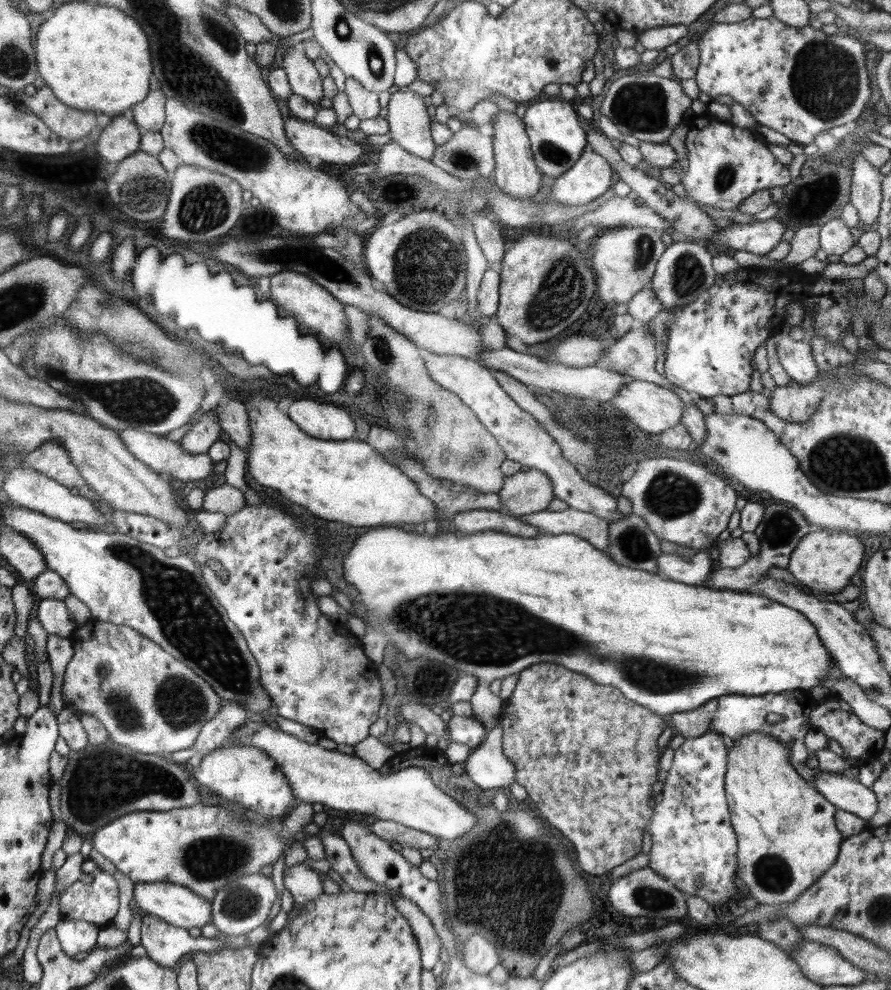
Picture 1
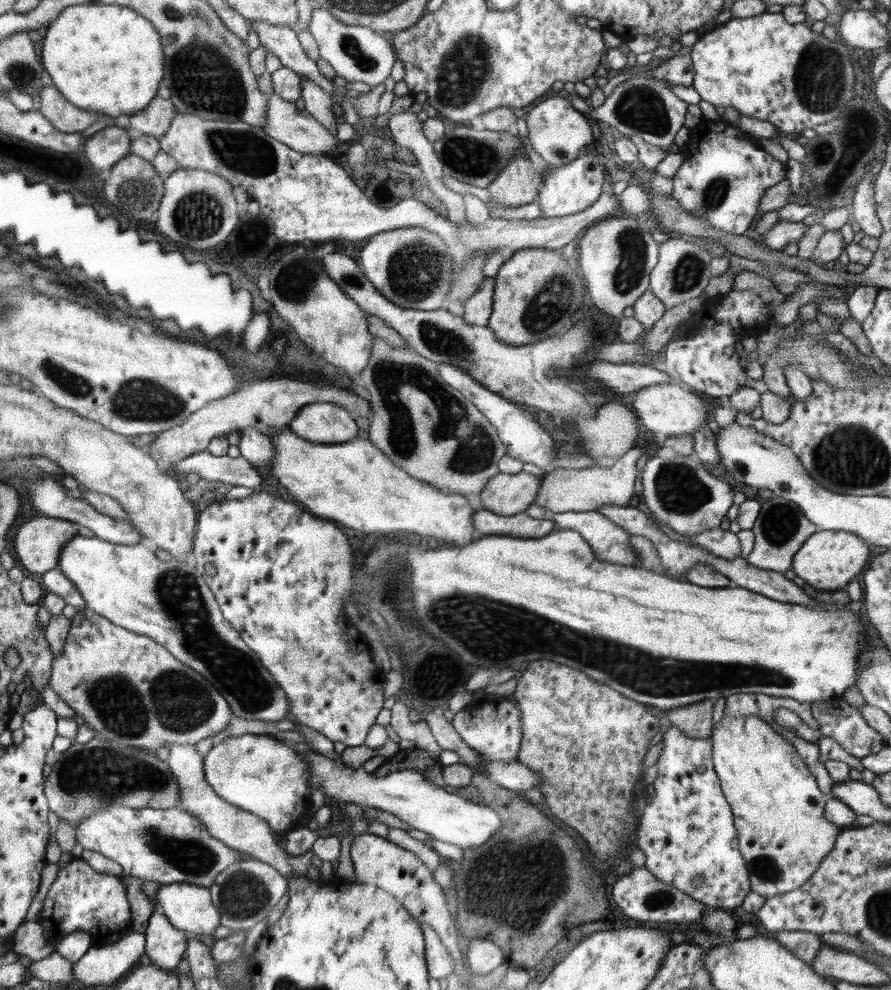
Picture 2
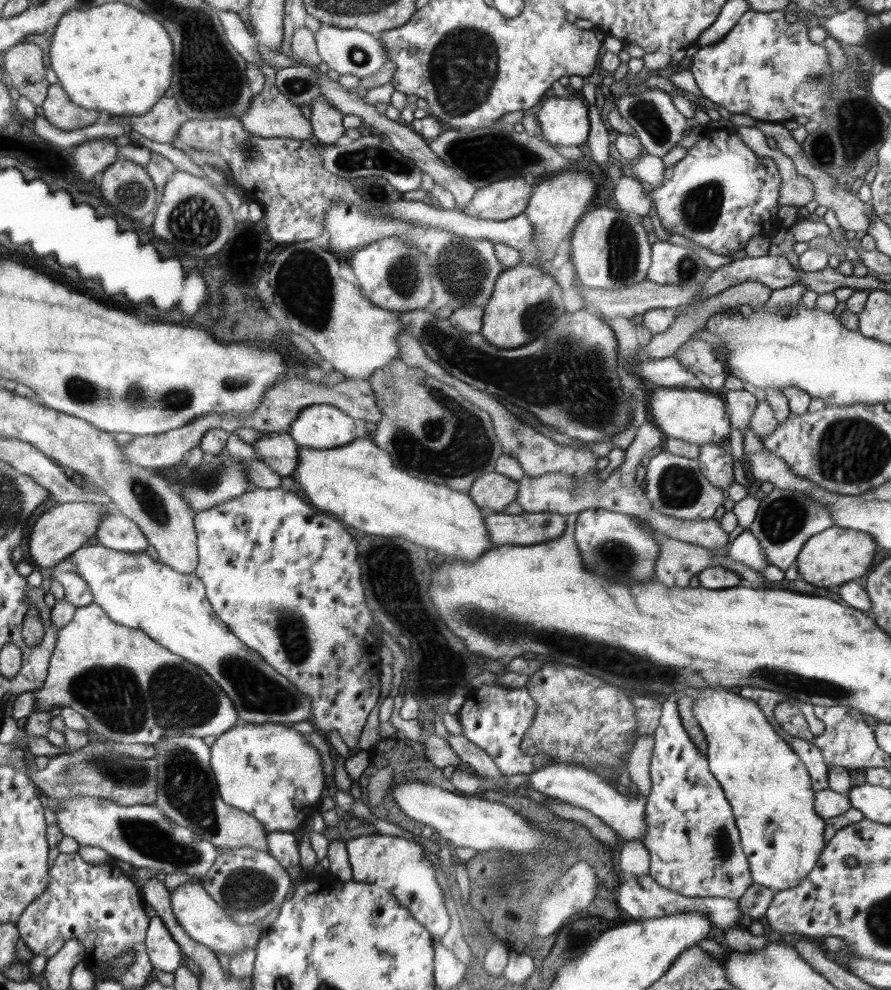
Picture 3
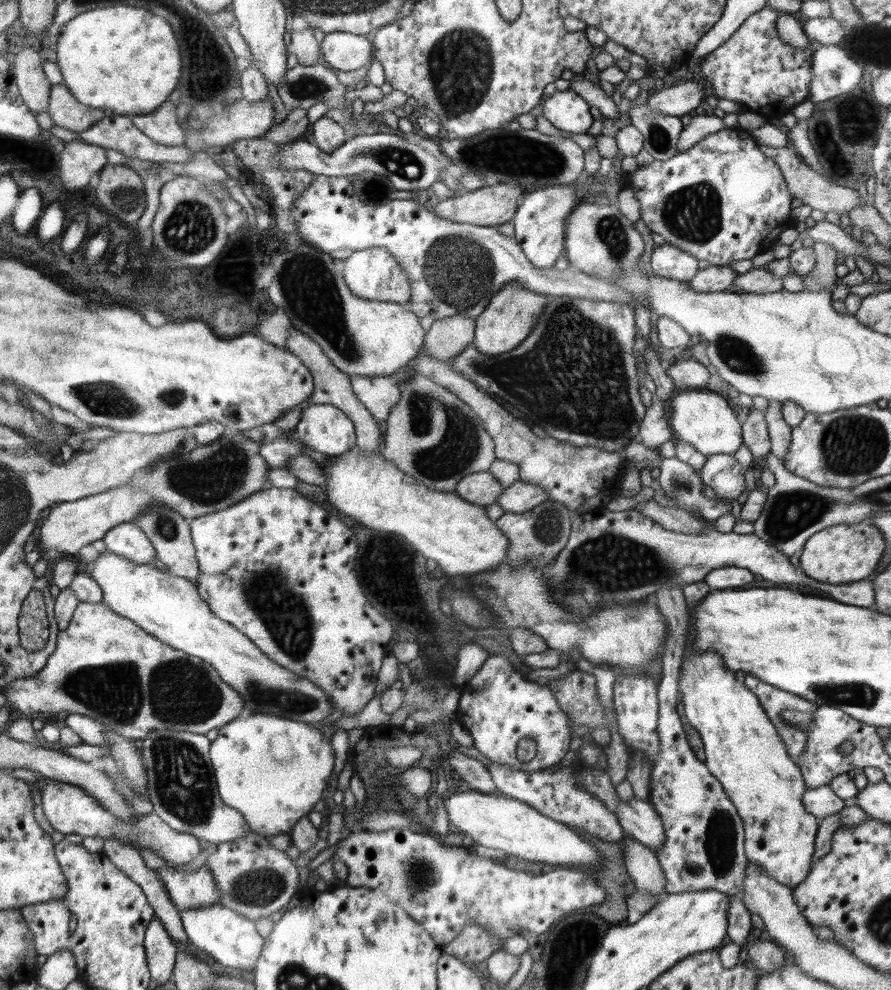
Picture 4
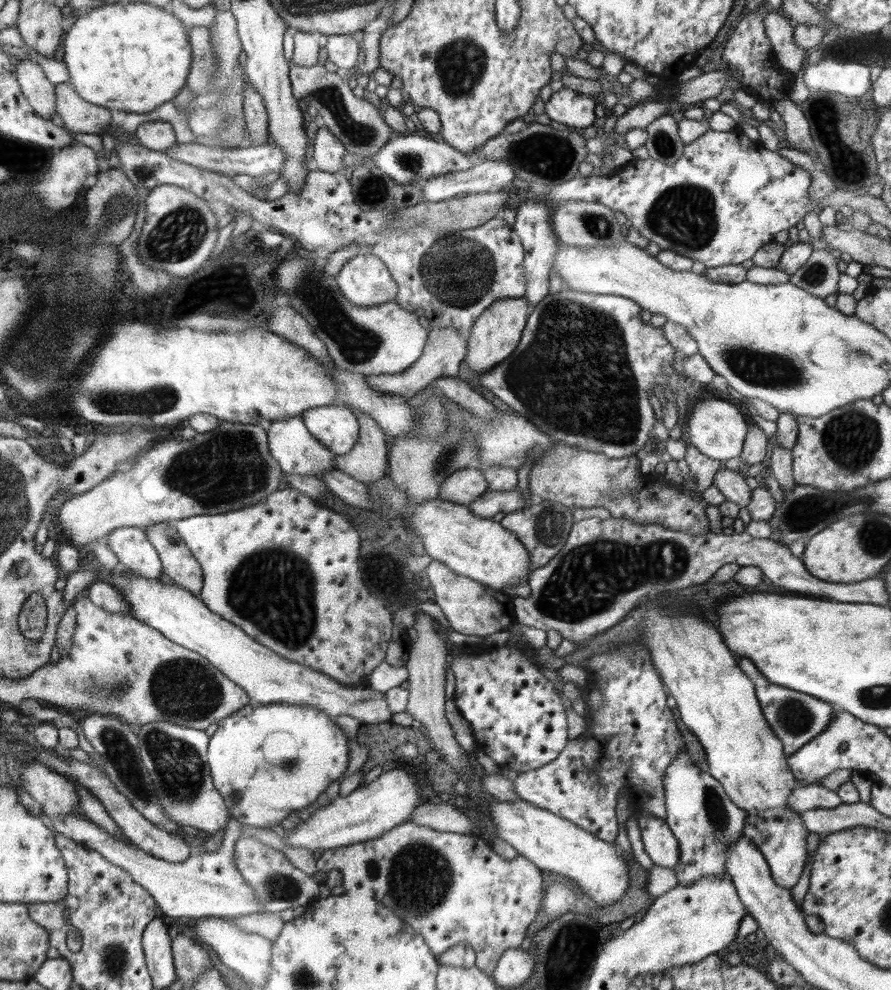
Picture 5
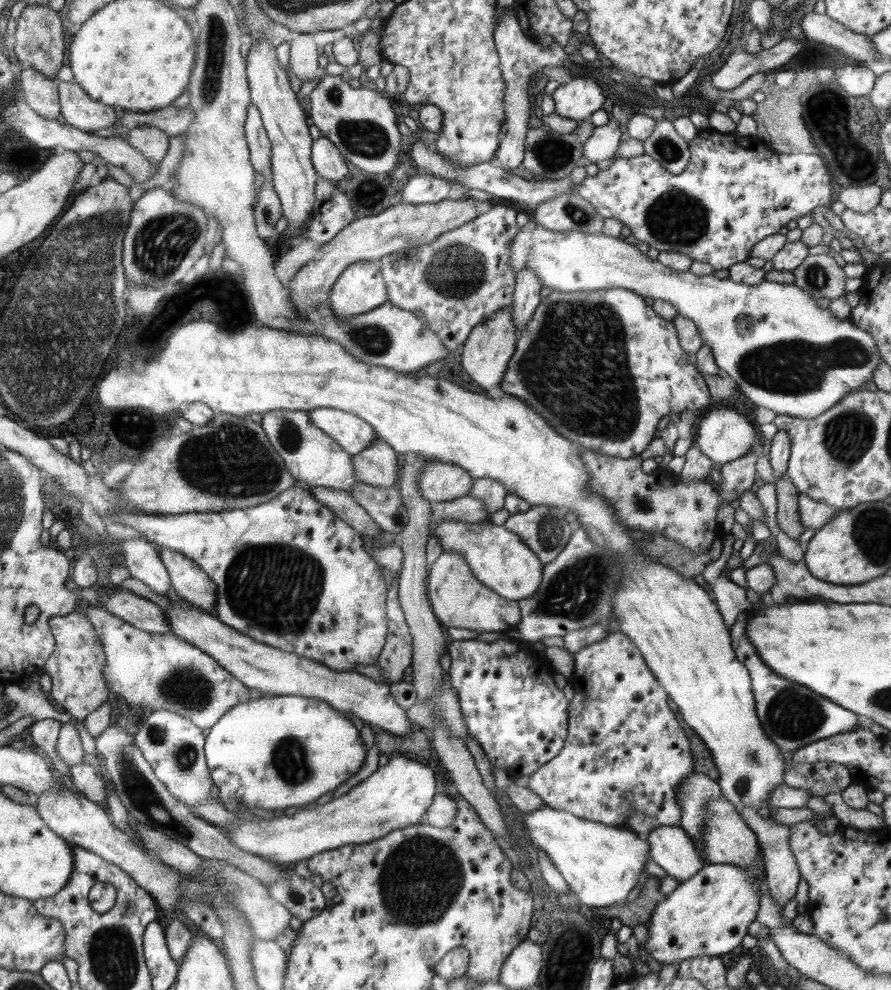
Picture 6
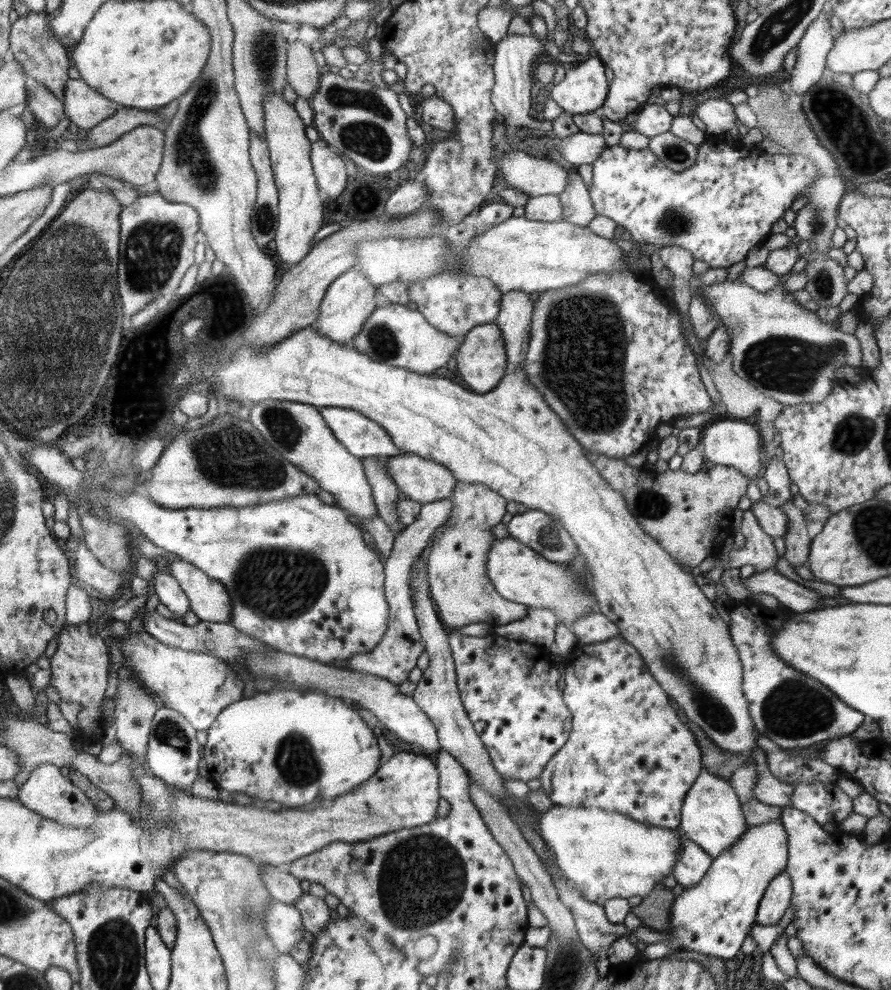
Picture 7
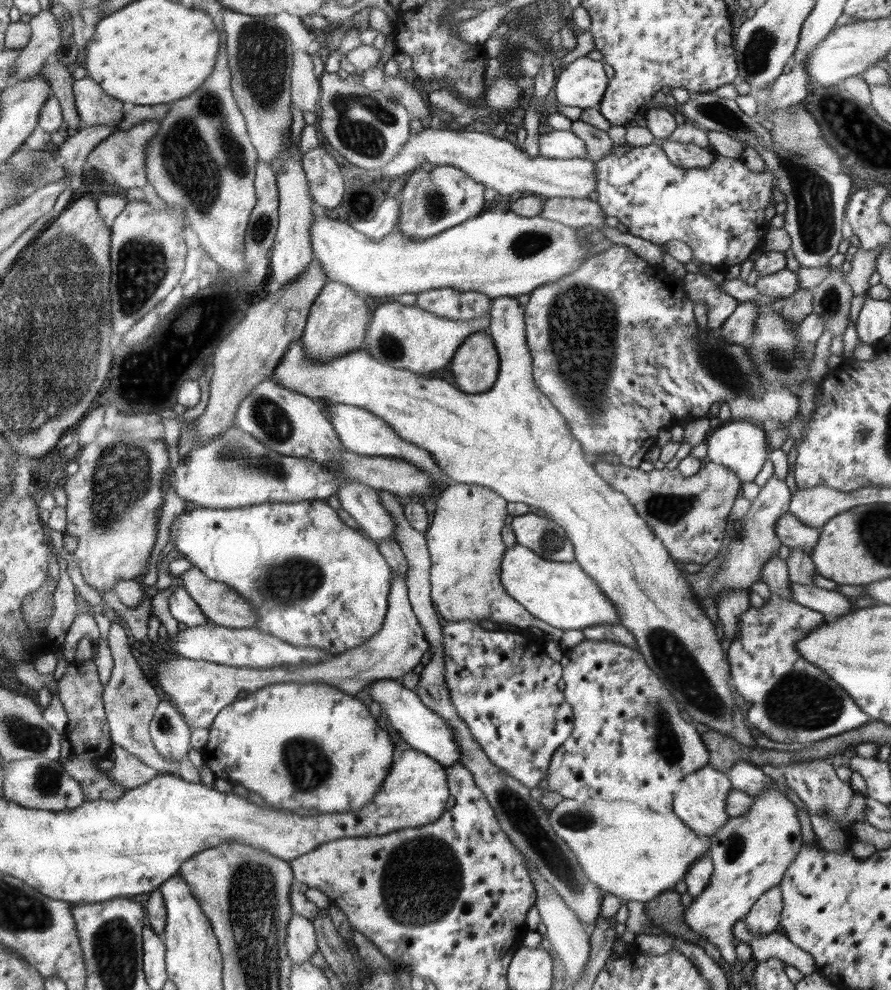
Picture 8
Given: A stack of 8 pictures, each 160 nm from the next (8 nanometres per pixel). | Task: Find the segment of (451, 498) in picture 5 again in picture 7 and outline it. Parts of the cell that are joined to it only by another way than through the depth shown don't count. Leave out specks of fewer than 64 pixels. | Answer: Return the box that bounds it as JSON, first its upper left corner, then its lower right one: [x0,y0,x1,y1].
[385,454,457,505]

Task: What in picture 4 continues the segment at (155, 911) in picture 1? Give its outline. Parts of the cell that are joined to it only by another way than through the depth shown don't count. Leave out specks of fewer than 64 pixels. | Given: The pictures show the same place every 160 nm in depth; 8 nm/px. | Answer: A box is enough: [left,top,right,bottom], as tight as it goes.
[179,903,265,972]

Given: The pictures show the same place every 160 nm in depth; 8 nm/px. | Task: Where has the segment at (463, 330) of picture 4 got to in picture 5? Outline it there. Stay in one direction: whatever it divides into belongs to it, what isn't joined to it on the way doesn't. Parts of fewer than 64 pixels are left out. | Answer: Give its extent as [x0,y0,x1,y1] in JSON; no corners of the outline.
[367,326,467,397]

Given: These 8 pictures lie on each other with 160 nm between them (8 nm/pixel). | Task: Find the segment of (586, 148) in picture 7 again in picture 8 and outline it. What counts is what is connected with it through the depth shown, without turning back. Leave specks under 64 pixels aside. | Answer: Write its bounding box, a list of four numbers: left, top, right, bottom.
[538,129,587,159]

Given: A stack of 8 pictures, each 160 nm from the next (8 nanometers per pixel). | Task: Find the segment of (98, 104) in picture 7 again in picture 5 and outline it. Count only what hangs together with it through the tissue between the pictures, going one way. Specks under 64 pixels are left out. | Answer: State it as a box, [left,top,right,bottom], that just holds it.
[55,82,112,135]

